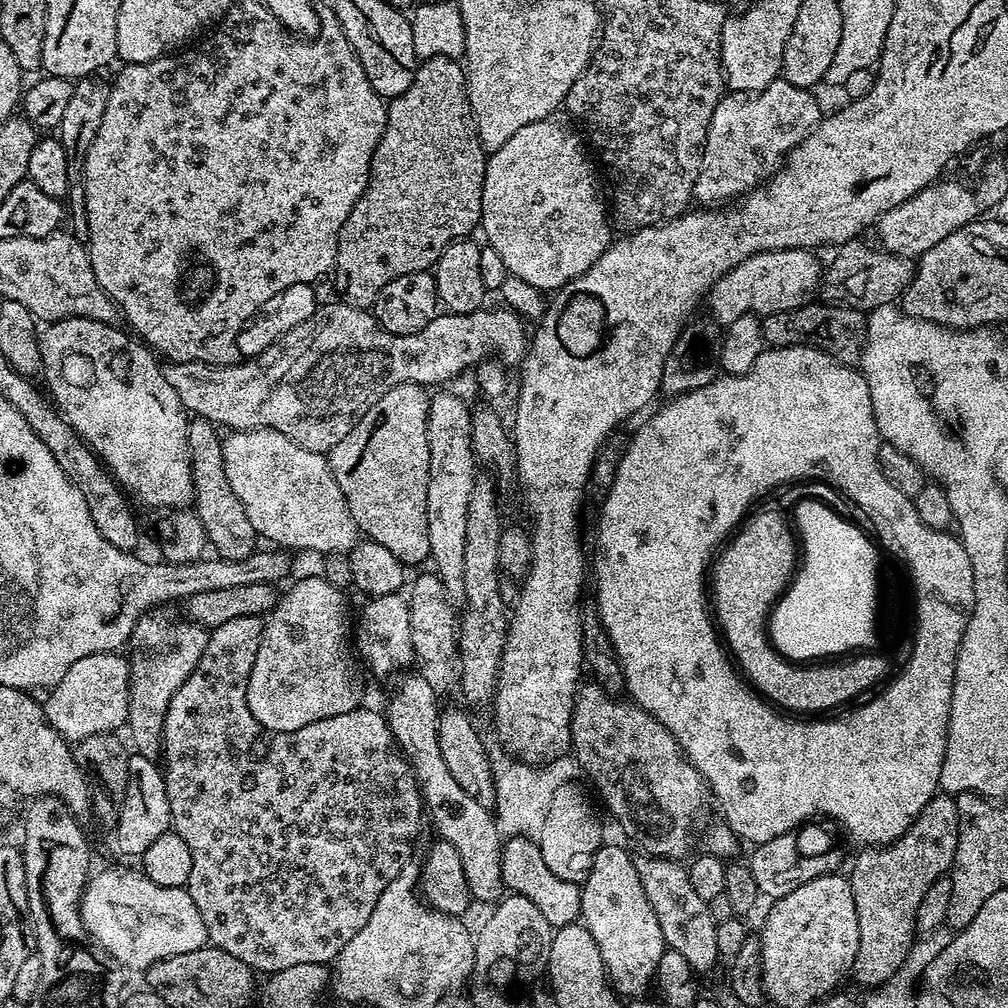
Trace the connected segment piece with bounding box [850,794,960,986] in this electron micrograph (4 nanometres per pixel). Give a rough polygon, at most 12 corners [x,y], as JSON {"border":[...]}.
{"border":[[937,794],[852,864],[854,977],[906,962],[926,890],[951,869],[960,819]]}

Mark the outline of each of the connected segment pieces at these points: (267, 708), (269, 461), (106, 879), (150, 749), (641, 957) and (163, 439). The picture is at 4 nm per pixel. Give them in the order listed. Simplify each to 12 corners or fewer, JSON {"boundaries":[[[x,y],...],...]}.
{"boundaries":[[[296,580],[246,690],[269,733],[361,707],[345,593]],[[269,428],[222,440],[257,537],[348,552],[358,529],[323,452]],[[108,868],[80,917],[119,967],[147,971],[209,941],[185,887]],[[148,609],[130,641],[126,728],[156,760],[209,629]],[[601,847],[580,915],[621,997],[666,950],[635,859]],[[39,333],[72,431],[148,508],[189,503],[189,417],[153,349]]]}

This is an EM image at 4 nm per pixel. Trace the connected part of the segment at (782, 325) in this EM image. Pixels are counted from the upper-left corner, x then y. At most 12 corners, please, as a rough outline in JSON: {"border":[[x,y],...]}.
{"border":[[805,302],[763,317],[765,345],[816,348],[849,366],[866,349],[859,308]]}

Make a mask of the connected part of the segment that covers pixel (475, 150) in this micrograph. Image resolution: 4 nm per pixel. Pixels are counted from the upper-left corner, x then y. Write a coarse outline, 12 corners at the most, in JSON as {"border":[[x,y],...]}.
{"border":[[461,61],[391,97],[340,231],[371,309],[477,231],[487,165]]}

